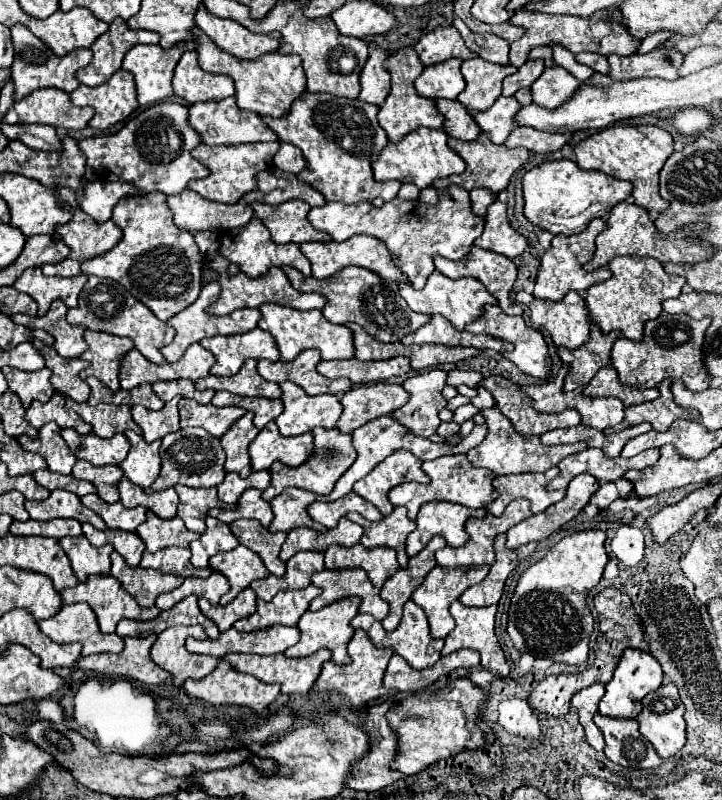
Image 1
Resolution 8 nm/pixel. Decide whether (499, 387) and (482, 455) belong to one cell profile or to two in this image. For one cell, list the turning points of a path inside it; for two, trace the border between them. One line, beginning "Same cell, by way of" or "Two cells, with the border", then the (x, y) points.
Two cells, with the border (495, 406), (510, 420), (514, 429), (522, 437), (538, 436), (540, 438)

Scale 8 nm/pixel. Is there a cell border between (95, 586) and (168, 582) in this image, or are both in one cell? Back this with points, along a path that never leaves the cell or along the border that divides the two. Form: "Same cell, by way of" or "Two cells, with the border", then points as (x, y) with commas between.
Two cells, with the border (111, 574), (116, 579), (118, 579), (118, 581), (120, 581), (122, 587), (136, 600), (136, 603), (138, 603), (140, 607), (150, 608), (156, 606)

